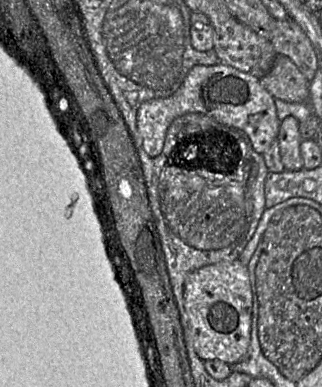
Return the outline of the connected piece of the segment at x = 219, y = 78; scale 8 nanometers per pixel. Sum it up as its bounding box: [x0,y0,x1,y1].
[137,63,281,157]

